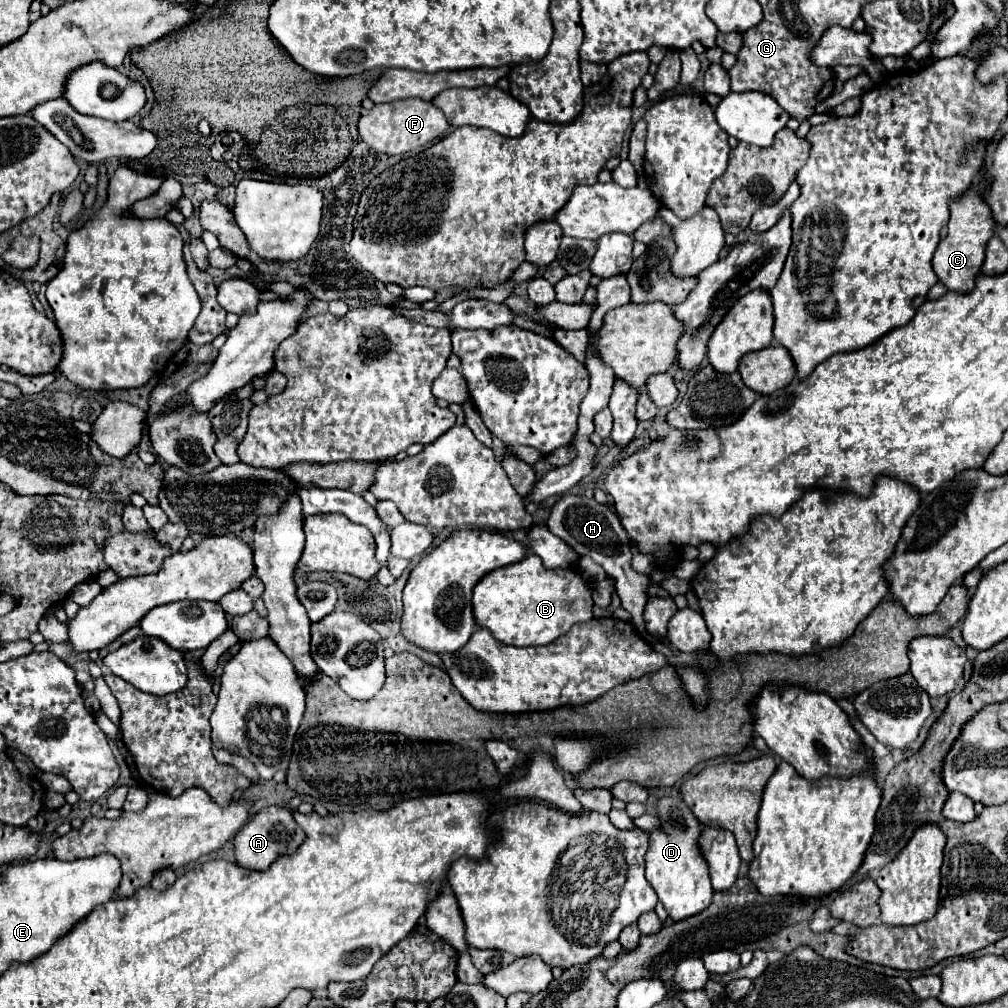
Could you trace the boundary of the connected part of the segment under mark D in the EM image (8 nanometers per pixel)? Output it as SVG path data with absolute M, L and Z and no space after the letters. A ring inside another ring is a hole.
M662 796L656 804L656 814L660 820L660 828L648 832L648 852L646 852L646 878L650 886L656 890L658 900L664 904L668 910L668 916L672 920L684 920L688 916L694 916L702 912L710 900L712 900L712 884L710 884L710 874L706 868L706 858L702 856L702 848L698 848L698 836L702 834L702 824L698 818L690 812L682 796Z

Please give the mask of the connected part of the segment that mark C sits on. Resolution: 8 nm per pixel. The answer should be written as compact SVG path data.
M986 166L980 168L980 178L978 182L970 184L970 188L950 200L950 222L948 222L948 236L940 240L936 252L934 252L934 270L940 278L940 282L948 290L956 292L968 292L974 288L974 276L980 274L980 266L984 262L984 250L988 240L994 236L994 216L990 212L990 204L986 204L984 192L990 188L990 176L986 174Z

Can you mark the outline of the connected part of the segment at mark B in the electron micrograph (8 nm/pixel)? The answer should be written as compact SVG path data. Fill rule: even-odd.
M536 554L524 556L520 562L502 566L486 574L474 588L474 616L478 626L486 626L496 640L512 646L544 646L554 642L558 636L566 634L576 622L592 620L592 590L594 584L584 580L576 570L548 570Z

